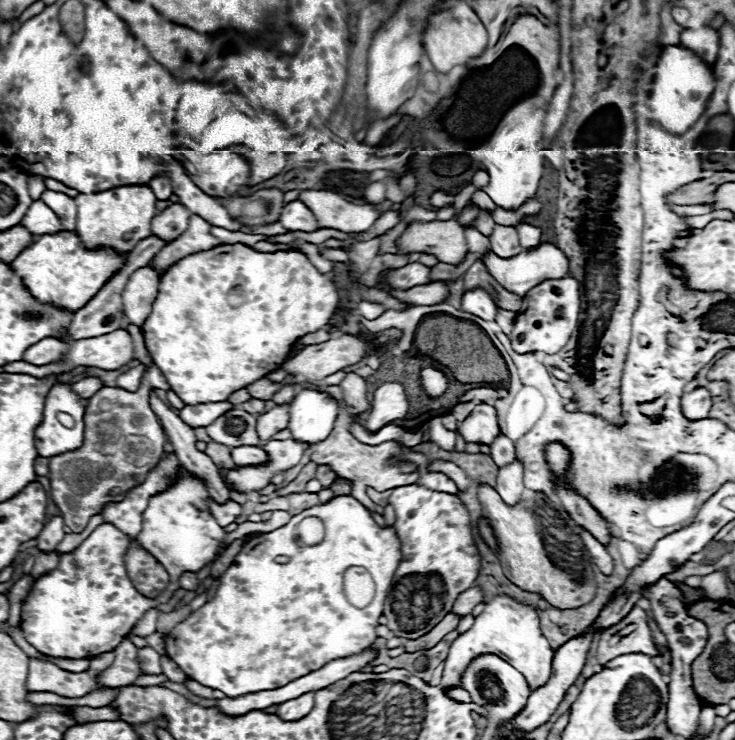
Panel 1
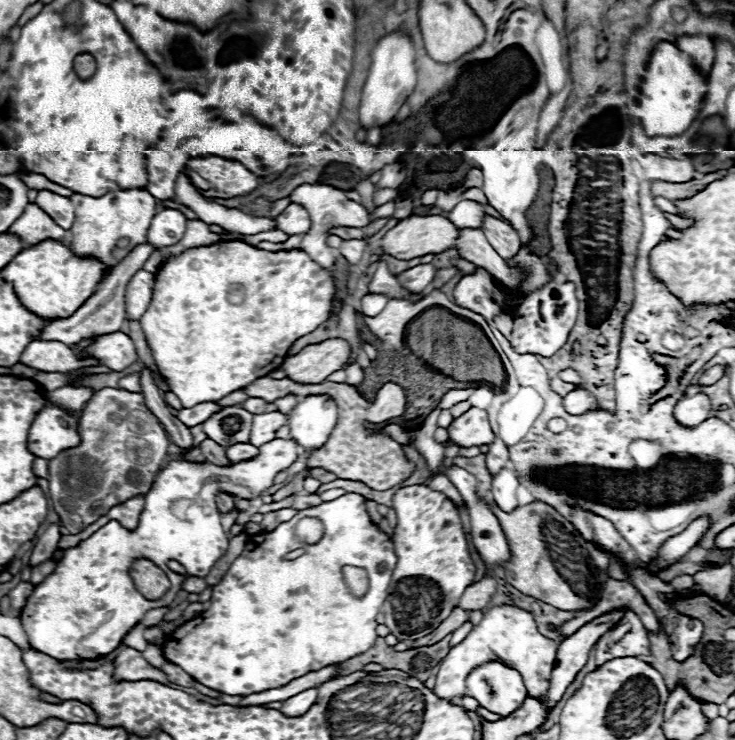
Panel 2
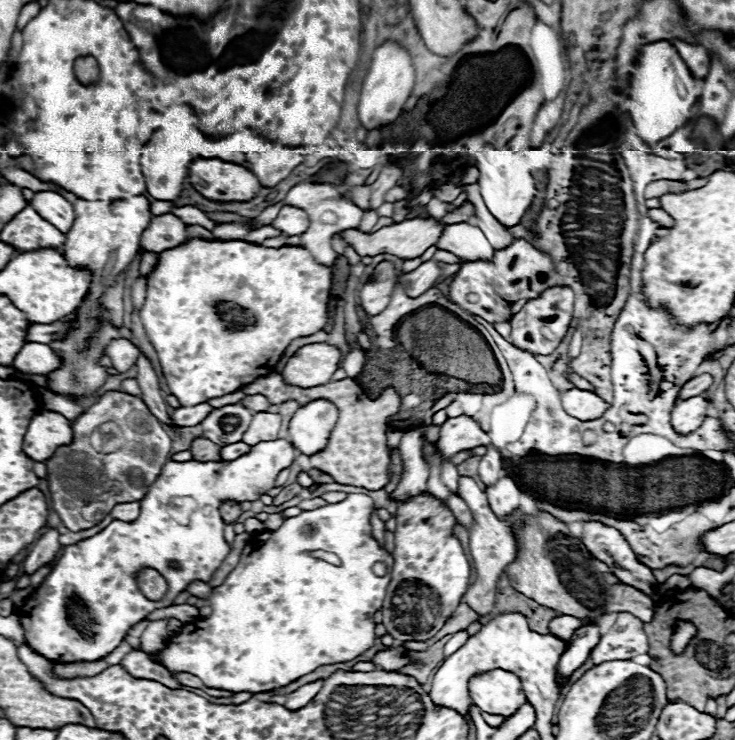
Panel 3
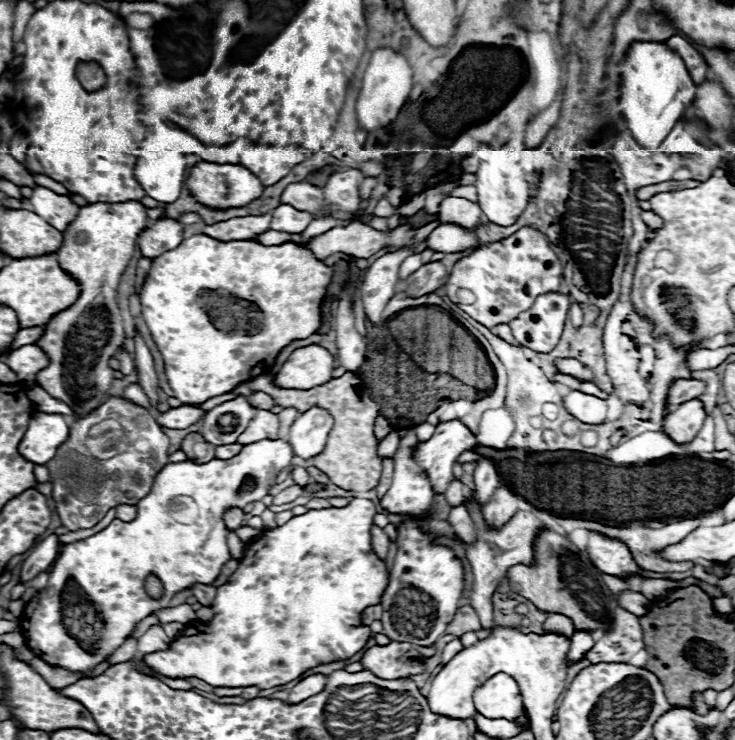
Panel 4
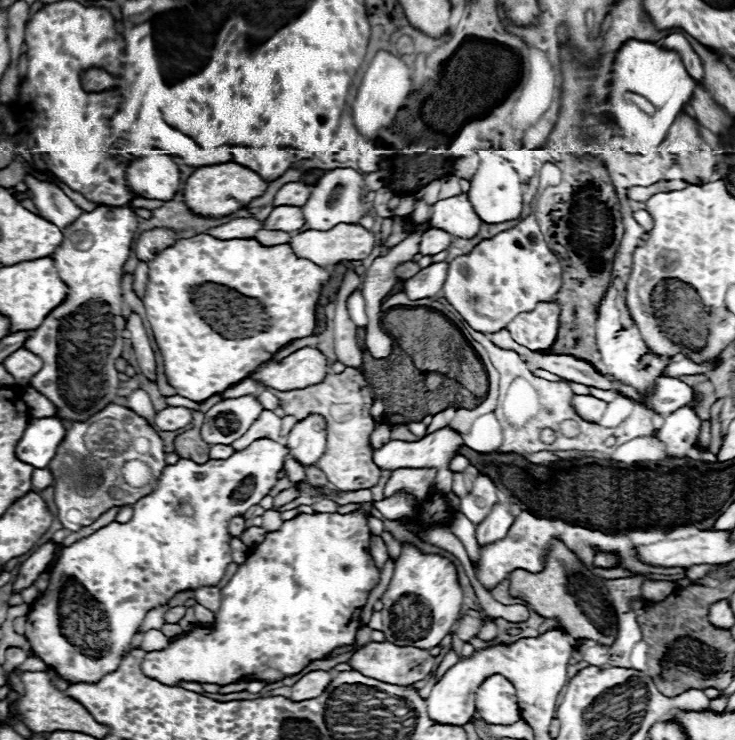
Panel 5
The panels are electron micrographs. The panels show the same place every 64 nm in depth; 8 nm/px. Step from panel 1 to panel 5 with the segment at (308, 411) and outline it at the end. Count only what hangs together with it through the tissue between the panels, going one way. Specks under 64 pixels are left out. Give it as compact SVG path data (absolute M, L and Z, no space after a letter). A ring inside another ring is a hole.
M310 414L308 418L296 422L294 428L290 430L288 438L286 438L286 446L290 448L290 456L294 460L298 460L302 466L314 464L322 456L322 452L326 448L326 420L320 414Z

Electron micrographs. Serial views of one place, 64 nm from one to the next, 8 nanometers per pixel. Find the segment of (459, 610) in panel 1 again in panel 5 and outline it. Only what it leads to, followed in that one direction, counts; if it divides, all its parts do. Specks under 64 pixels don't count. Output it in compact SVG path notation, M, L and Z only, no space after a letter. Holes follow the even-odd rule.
M522 510L514 524L510 526L510 530L506 532L504 538L482 546L480 548L480 560L476 564L476 578L480 580L480 584L486 590L496 588L496 584L500 584L502 580L508 578L508 574L516 568L524 568L528 572L540 572L542 570L542 560L544 560L544 552L548 548L548 542L552 538L558 538L558 532L552 528L550 520L546 518L536 518L534 514ZM484 614L484 618L486 618L486 620L482 620L482 628L480 628L478 636L480 636L482 640L490 642L490 640L494 640L494 638L498 636L498 628L496 628L496 624L494 624L494 618L490 618L490 616L486 616L486 614Z

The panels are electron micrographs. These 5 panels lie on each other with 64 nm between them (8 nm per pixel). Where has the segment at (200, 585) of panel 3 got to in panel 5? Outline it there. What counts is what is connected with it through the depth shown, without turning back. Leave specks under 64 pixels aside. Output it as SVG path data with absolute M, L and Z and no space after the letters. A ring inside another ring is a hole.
M200 586L200 588L194 590L194 598L204 608L216 612L218 604L220 604L220 590L216 586Z

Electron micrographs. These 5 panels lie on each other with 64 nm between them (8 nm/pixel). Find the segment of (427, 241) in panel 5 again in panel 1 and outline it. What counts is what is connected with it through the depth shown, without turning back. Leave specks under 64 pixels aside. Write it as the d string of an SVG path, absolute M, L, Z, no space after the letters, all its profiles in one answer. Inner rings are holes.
M542 242L540 246L534 246L530 250L524 250L520 252L518 256L512 256L512 258L500 258L496 254L490 254L484 258L490 274L510 292L518 294L518 296L524 296L530 288L538 286L542 280L548 280L550 276L566 276L568 274L568 256L552 242Z

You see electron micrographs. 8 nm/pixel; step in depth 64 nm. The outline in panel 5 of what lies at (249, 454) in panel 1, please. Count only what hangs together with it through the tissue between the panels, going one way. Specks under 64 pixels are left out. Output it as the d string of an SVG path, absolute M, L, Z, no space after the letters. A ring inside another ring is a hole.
M214 444L210 448L210 458L212 460L226 460L226 456L232 456L236 450L232 446L224 446L224 444Z

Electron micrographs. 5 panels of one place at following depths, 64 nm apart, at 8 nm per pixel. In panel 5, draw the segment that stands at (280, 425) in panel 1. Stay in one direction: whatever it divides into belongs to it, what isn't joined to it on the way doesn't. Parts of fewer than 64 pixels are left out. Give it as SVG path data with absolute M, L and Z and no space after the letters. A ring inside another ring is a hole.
M262 410L262 414L246 430L246 434L240 436L238 440L234 440L234 444L230 444L230 446L236 448L236 450L246 448L246 444L252 444L254 440L260 440L260 438L280 440L280 416L276 416L270 410Z

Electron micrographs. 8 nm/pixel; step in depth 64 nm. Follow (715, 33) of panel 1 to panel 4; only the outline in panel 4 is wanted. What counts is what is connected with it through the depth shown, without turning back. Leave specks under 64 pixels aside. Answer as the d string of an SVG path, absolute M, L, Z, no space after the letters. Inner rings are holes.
M672 36L670 40L666 40L666 44L682 56L692 80L696 84L700 84L706 78L706 72L708 72L708 64L706 64L704 56L692 44L688 44L682 36Z

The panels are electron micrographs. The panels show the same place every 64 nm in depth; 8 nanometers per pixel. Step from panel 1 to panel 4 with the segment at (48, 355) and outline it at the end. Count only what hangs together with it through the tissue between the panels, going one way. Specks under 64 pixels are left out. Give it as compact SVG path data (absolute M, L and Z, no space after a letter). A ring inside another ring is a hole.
M28 344L28 346L22 346L14 352L10 352L4 362L12 368L12 372L16 372L16 376L22 382L32 382L36 378L36 374L50 364L50 358L46 356L46 352L40 346Z

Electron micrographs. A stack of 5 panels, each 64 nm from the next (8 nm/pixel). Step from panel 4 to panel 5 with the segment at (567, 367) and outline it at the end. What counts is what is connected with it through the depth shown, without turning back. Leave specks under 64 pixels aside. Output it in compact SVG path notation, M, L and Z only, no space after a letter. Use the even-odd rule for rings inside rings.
M526 356L524 358L532 368L542 368L548 372L554 372L562 378L568 378L572 382L578 384L586 384L586 386L594 386L600 390L616 390L624 396L636 398L636 392L632 388L626 388L622 384L618 384L616 380L612 380L610 376L604 376L600 372L596 372L590 364L572 358L572 356Z

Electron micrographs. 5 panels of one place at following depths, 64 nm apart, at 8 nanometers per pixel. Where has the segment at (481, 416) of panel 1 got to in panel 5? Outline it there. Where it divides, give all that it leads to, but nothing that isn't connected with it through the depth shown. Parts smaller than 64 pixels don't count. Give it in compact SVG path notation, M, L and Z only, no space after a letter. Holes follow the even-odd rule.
M444 426L444 428L428 434L424 440L416 440L416 442L390 440L390 442L386 442L382 448L374 450L374 462L378 464L378 468L390 468L390 470L398 470L398 468L434 468L436 470L434 490L438 494L448 494L450 488L452 488L450 460L456 456L456 452L462 444L464 444L462 436L454 428Z

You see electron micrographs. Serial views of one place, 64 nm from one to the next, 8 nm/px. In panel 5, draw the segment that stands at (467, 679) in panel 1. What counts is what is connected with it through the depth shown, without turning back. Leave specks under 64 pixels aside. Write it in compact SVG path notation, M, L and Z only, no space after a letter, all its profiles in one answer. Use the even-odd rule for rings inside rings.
M494 674L476 690L476 710L490 724L514 724L520 720L516 688L512 682Z

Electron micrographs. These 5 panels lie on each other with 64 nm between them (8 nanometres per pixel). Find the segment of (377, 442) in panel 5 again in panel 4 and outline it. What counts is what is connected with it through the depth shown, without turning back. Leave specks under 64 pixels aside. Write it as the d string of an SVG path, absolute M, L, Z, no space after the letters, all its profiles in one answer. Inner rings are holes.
M379 416L375 422L374 434L378 441L382 441L390 432L392 431L392 426L390 422L383 416Z

